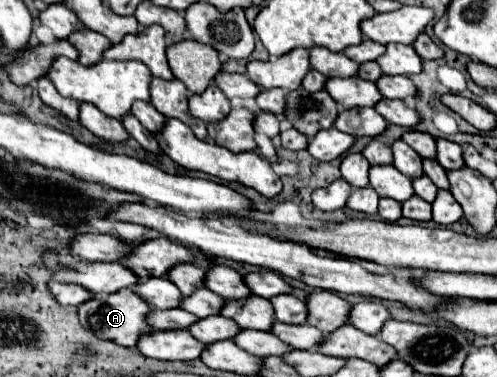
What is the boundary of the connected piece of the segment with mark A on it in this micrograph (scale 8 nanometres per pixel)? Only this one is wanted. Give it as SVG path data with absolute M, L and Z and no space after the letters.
M120 290L116 294L100 294L82 306L78 306L78 318L80 324L90 330L96 338L100 340L110 340L120 346L136 346L138 338L144 334L152 334L152 326L146 322L146 314L152 308L148 306L146 300L142 300L138 294L132 290Z

